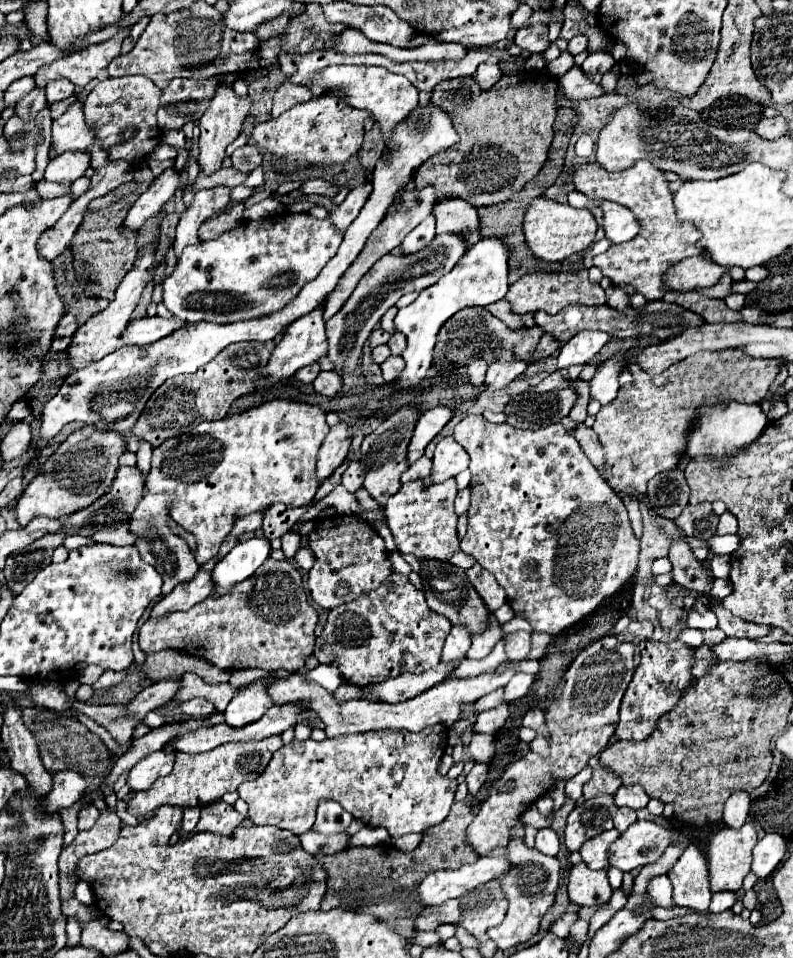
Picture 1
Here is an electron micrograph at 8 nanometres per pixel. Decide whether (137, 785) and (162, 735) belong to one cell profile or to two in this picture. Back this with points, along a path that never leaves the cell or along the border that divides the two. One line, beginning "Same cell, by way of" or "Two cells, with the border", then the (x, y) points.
Two cells, with the border (129, 772), (146, 755), (164, 748)

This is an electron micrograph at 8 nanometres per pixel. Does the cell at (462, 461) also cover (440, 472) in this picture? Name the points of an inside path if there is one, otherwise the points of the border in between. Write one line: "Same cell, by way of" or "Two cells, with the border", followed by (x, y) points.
Same cell, by way of (451, 468)

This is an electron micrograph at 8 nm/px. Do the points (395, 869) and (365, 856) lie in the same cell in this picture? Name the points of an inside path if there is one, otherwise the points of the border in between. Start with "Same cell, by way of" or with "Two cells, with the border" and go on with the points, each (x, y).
Same cell, by way of (384, 858)

